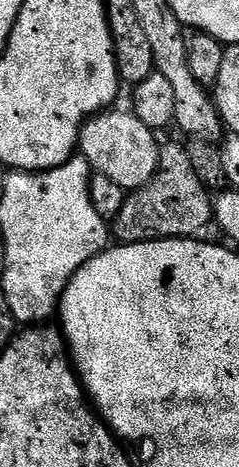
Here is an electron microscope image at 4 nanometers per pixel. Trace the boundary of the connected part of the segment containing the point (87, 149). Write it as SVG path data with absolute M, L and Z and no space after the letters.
M107 109L83 126L80 154L87 159L97 174L116 181L128 193L137 191L151 179L158 168L160 139L129 110Z

